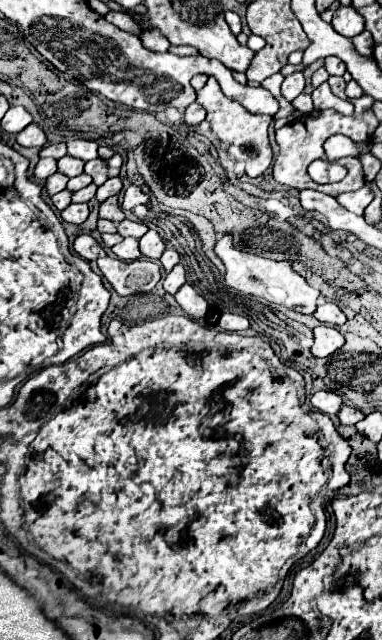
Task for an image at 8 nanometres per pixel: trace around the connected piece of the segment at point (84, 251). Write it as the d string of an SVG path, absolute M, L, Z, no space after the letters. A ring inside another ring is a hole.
M87 234L77 236L77 240L73 242L73 250L75 250L81 258L85 258L85 260L89 260L89 262L105 256L105 250L97 244L97 240L95 240L93 236L87 236Z

